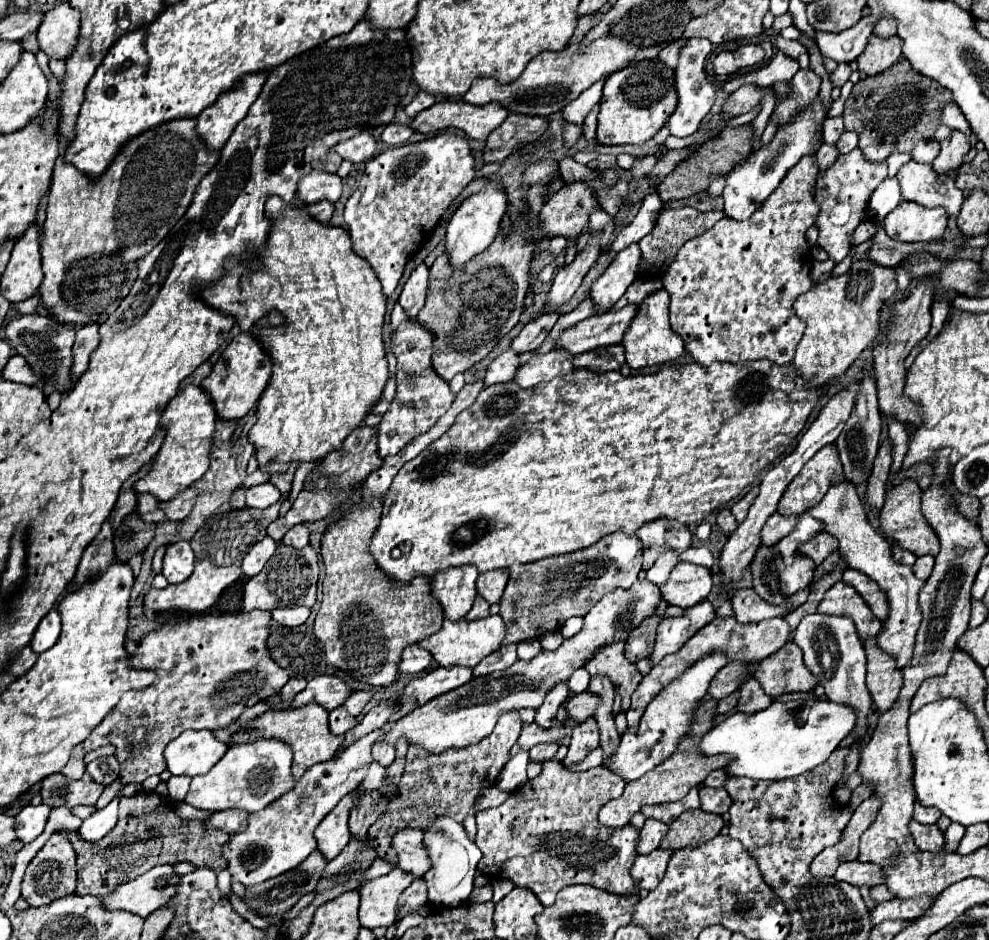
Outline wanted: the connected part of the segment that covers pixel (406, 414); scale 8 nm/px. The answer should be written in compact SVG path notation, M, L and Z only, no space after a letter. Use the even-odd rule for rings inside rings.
M409 317L393 331L391 341L393 341L393 353L397 357L397 373L395 373L397 395L391 401L389 411L381 417L381 423L377 425L377 447L383 459L397 455L407 443L429 431L455 399L449 383L439 379L437 371L431 365L435 339L425 325Z

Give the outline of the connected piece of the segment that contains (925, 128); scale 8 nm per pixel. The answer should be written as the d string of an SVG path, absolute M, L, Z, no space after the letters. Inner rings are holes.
M899 59L899 63L877 77L867 77L853 85L845 101L845 129L859 135L859 149L865 159L883 163L893 153L911 153L919 141L933 139L935 129L941 125L941 113L951 101L949 89L921 77L907 59Z

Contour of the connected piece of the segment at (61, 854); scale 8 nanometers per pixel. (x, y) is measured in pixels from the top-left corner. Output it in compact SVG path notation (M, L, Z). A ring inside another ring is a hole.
M59 831L59 833L53 833L49 837L49 841L39 849L39 853L29 863L29 867L25 871L25 877L23 877L23 885L21 885L21 895L33 907L47 905L47 903L51 903L59 897L65 897L65 895L73 893L75 891L75 881L77 881L75 851L73 851L73 845L69 843L67 835Z

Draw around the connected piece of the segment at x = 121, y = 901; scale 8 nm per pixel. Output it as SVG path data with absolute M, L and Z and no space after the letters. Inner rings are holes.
M157 865L145 875L117 885L113 891L101 897L101 905L107 911L129 911L139 917L149 917L153 911L163 907L173 895L177 875L171 865Z

